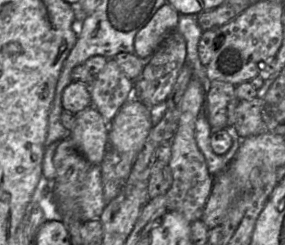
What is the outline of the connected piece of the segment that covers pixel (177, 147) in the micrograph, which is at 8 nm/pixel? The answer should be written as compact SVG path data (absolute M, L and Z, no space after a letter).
M192 77L182 96L180 118L172 139L172 155L169 161L173 181L166 193L167 210L182 214L192 223L201 219L214 183L214 176L209 173L205 157L195 140L195 122L205 111L205 99L206 85Z

